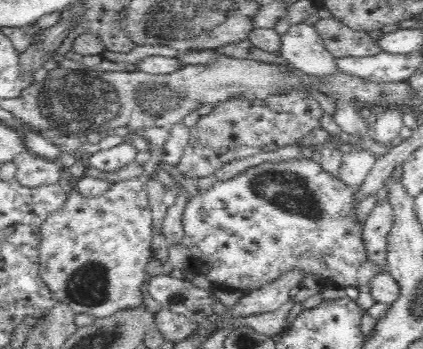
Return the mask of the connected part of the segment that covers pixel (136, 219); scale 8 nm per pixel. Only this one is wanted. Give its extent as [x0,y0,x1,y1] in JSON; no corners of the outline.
[39,178,152,318]

